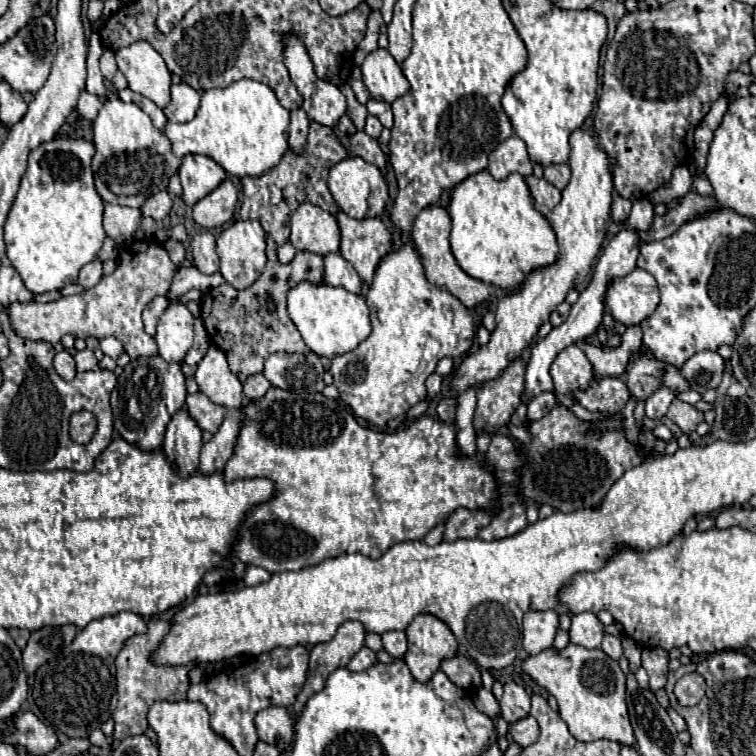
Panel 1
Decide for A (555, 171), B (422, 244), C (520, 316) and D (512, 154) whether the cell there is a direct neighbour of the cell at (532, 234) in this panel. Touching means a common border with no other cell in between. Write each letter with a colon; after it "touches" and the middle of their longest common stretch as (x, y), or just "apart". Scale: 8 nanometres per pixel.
A: apart
B: touches (456, 259)
C: touches (542, 266)
D: touches (506, 178)

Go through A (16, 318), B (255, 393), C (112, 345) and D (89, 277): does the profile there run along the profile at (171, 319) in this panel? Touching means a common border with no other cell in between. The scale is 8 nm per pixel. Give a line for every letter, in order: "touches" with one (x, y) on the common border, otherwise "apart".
A: touches (156, 345)
B: apart
C: apart
D: apart

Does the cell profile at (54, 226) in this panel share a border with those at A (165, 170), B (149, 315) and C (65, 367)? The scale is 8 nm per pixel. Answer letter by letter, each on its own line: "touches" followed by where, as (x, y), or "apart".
A: touches (92, 173)
B: apart
C: apart

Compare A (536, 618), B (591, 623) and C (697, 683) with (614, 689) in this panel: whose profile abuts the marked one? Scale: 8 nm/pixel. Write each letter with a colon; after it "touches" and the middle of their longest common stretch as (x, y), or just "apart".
A: touches (539, 651)
B: touches (584, 647)
C: apart

